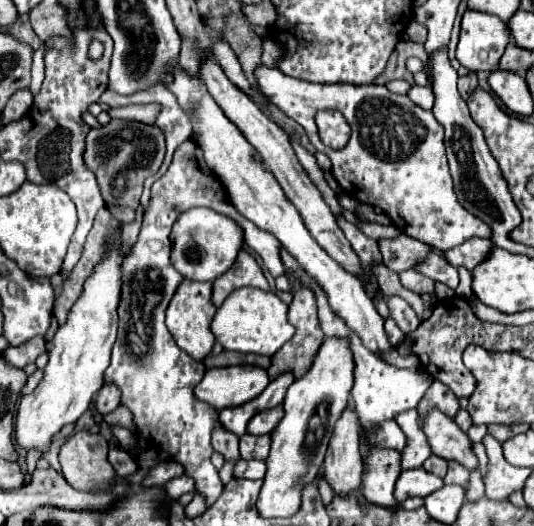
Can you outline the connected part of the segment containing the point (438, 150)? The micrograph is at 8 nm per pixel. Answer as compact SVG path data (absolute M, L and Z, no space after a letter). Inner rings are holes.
M267 66L257 68L257 80L259 80L261 92L275 106L279 106L289 118L299 122L305 128L311 144L331 158L331 162L333 162L331 172L333 172L335 180L339 182L339 186L343 188L343 192L349 196L355 196L363 204L381 208L391 218L393 226L399 232L403 232L419 242L425 242L441 252L461 246L469 238L491 238L493 236L491 228L487 224L483 224L483 220L471 216L453 196L451 174L449 174L445 146L443 146L443 126L435 120L433 112L423 110L421 106L413 104L407 96L393 94L387 90L387 86L377 86L377 84L363 84L363 86L315 84L315 82L291 78L291 76L283 74L279 68L267 68ZM319 110L339 110L347 118L347 122L351 126L351 140L347 142L345 148L331 150L329 146L325 146L321 142L317 124L315 124L315 114Z

